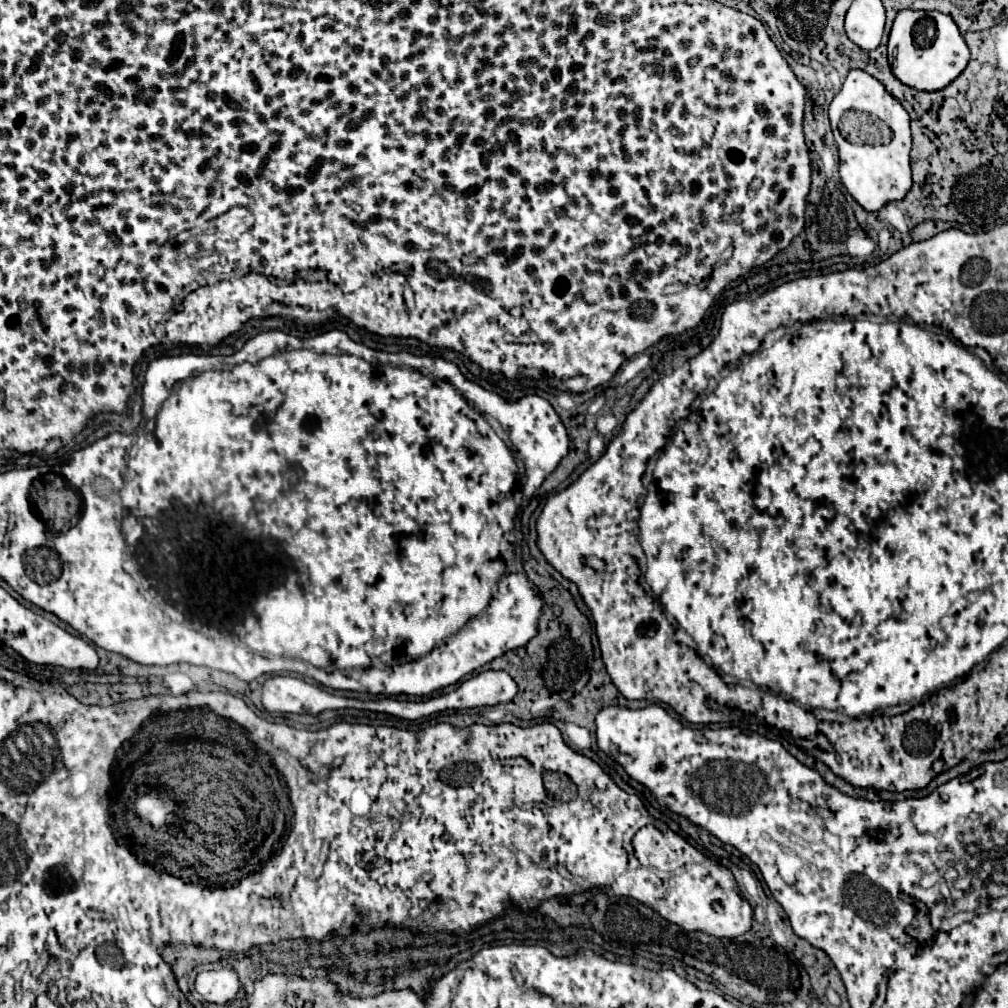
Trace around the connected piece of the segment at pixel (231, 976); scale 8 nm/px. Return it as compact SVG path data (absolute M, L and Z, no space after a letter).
M230 968L218 972L200 972L196 978L196 990L202 994L204 1002L230 1002L236 998L238 988L238 974Z

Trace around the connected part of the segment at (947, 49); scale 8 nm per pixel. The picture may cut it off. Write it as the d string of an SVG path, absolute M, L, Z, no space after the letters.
M900 10L888 40L888 60L894 76L916 90L942 90L968 66L970 52L952 16L938 10Z

